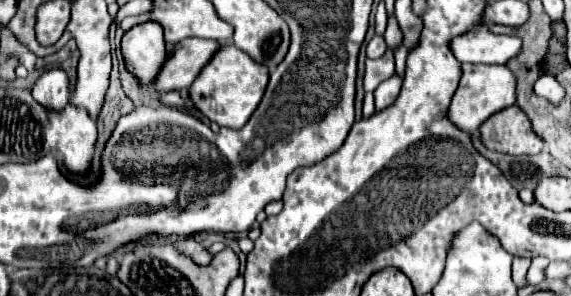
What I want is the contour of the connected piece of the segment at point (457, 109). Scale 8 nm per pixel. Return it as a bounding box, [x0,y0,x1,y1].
[449,64,515,140]

